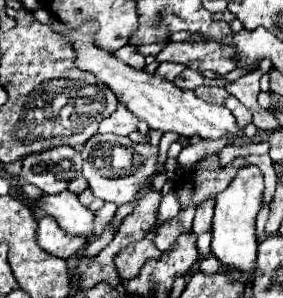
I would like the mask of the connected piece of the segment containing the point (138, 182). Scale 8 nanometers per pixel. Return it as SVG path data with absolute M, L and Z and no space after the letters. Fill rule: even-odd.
M95 134L81 150L83 156L83 176L89 182L89 188L93 190L93 194L105 202L113 202L117 206L121 204L129 204L135 200L137 192L141 188L145 188L151 178L155 176L157 168L159 168L159 148L151 146L151 144L137 144L133 140L129 140L127 136L115 136L115 134ZM121 146L125 150L131 150L133 156L139 158L139 164L135 170L131 172L123 172L119 168L113 166L113 148Z

